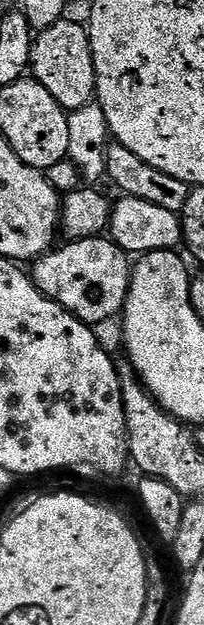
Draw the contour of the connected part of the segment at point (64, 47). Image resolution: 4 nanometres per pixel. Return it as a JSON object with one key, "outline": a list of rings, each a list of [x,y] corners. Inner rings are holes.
{"outline":[[[61,19],[54,27],[39,30],[35,34],[28,63],[31,80],[42,83],[57,103],[71,111],[91,105],[96,91],[96,72],[88,42],[88,31],[83,24],[75,25],[69,19]]]}

